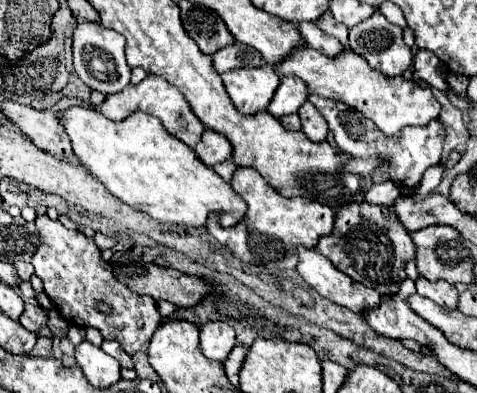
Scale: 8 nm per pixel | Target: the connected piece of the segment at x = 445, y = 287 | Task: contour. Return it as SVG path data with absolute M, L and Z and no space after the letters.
M420 277L416 281L416 293L432 299L434 303L438 303L444 309L456 309L458 307L458 291L454 285L448 285L446 281L430 283L428 279Z

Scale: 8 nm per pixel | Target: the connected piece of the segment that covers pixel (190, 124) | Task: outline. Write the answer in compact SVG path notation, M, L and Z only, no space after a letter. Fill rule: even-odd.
M148 75L142 83L128 85L120 93L108 95L106 101L100 105L100 113L112 121L124 121L134 111L142 111L142 113L158 117L162 121L162 125L166 127L166 131L170 135L174 135L176 139L180 139L182 143L186 143L190 149L194 149L198 145L198 141L204 133L204 125L200 121L196 121L196 117L192 117L192 111L186 103L184 95L180 91L176 91L172 85L168 85L168 81L164 81L164 77Z

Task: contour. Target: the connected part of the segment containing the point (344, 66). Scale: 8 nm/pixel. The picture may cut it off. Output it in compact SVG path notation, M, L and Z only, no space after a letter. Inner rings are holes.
M302 43L298 49L294 49L294 53L284 57L284 61L276 65L276 73L298 75L306 81L308 91L358 109L364 117L372 119L384 135L394 135L408 125L428 125L428 121L436 119L442 111L430 87L422 89L412 79L388 77L384 73L378 73L376 69L370 69L368 63L358 53L352 53L352 49L348 47L344 49L344 53L340 53L340 57L324 57L320 51Z

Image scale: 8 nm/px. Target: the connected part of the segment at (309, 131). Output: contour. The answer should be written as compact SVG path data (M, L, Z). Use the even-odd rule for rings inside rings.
M308 101L300 107L298 115L302 119L302 131L306 133L306 137L310 141L316 141L316 143L326 141L326 137L328 137L328 123L324 121L324 117Z

